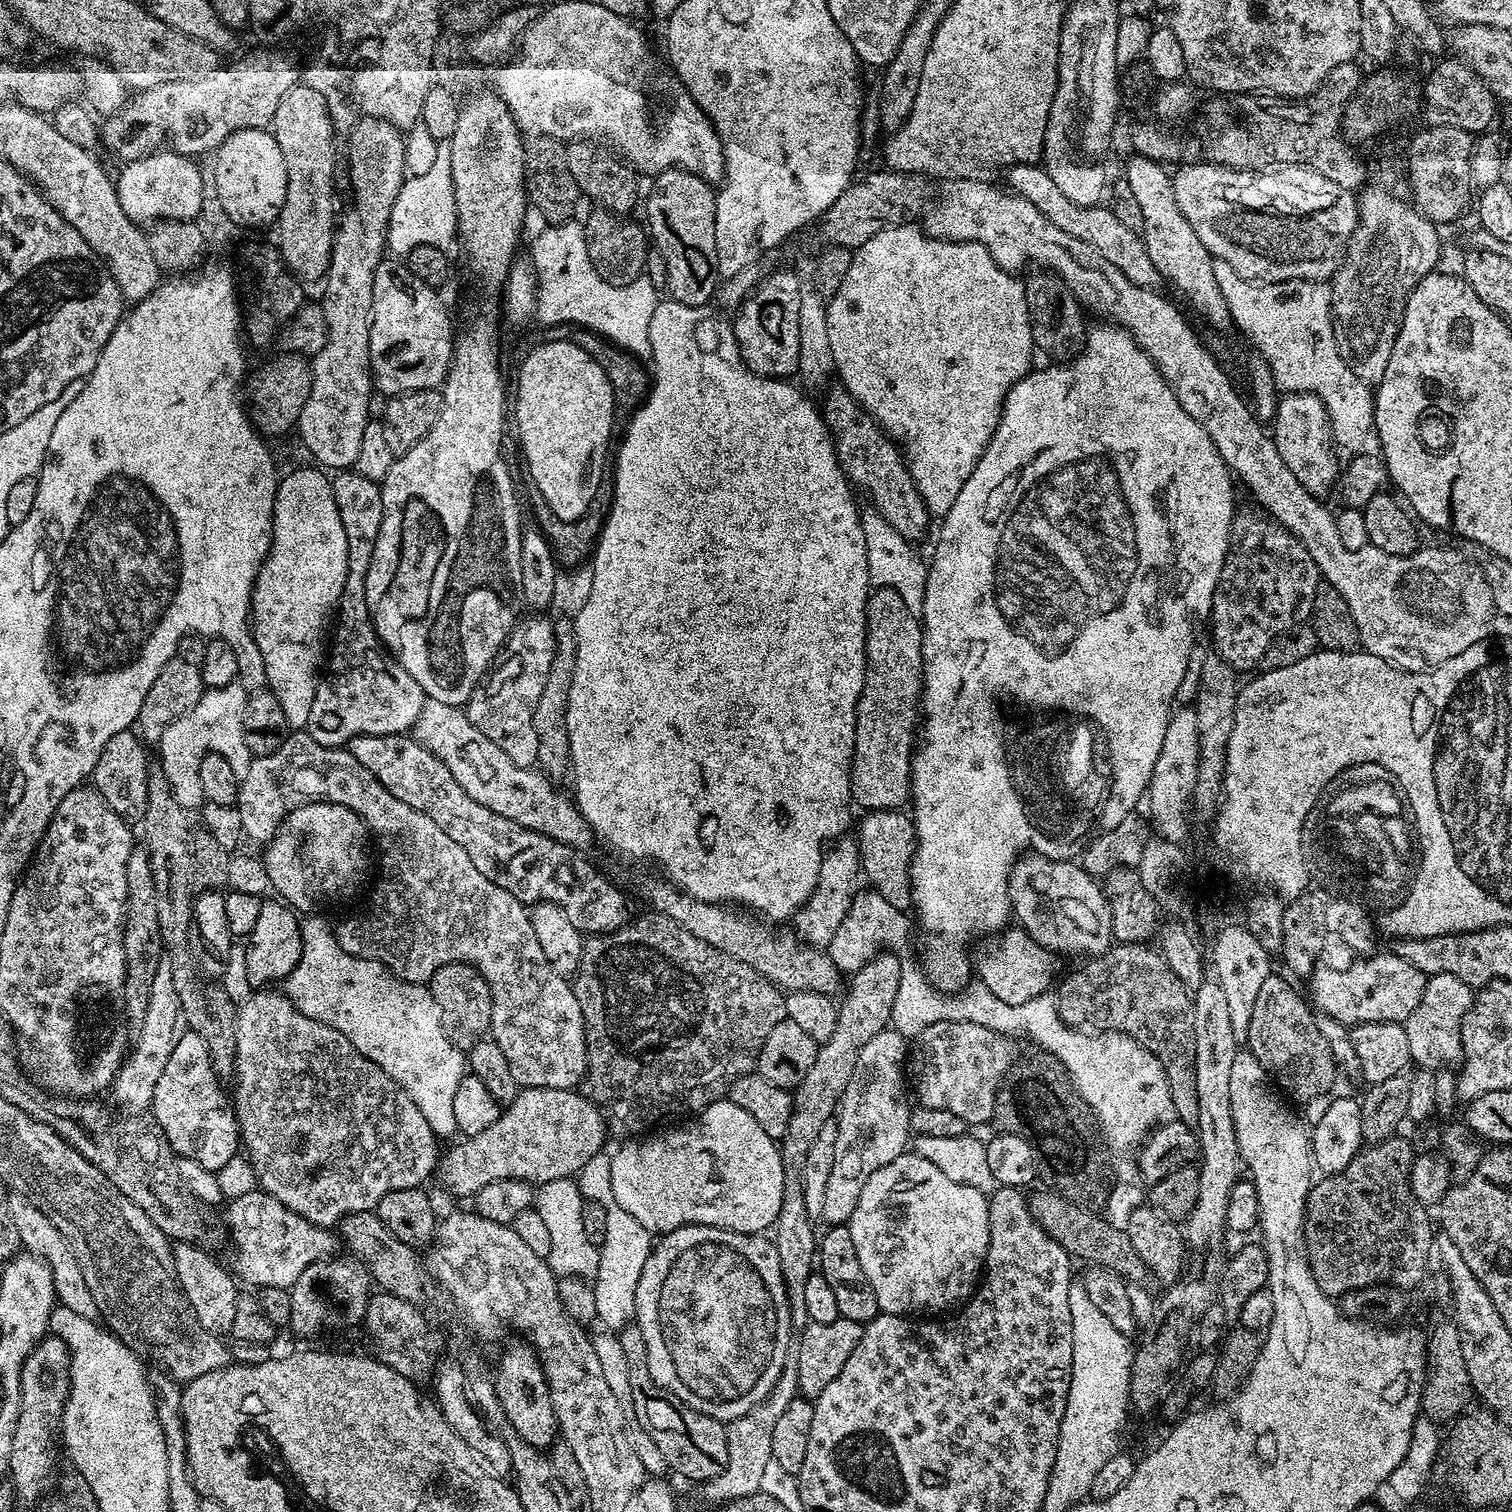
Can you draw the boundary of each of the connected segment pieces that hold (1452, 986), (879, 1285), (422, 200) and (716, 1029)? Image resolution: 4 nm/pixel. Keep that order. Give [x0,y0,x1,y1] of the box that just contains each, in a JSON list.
[[1402,974,1474,1070],[847,1154,988,1317],[387,143,456,257],[571,910,787,1138]]

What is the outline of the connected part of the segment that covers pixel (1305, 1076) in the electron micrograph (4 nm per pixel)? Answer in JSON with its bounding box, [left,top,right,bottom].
[1246,972,1338,1104]

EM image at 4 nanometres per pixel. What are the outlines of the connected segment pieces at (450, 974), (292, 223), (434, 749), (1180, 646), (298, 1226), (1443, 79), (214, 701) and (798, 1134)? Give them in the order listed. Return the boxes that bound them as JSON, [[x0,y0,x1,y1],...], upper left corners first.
[[430,964,492,1050],[270,82,338,282],[414,700,594,850],[910,322,1234,994],[226,1190,338,1289],[1424,58,1498,134],[158,682,254,810],[774,954,902,1330]]

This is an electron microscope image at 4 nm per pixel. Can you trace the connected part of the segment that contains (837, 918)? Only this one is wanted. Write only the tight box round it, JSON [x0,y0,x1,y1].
[794,836,862,948]

